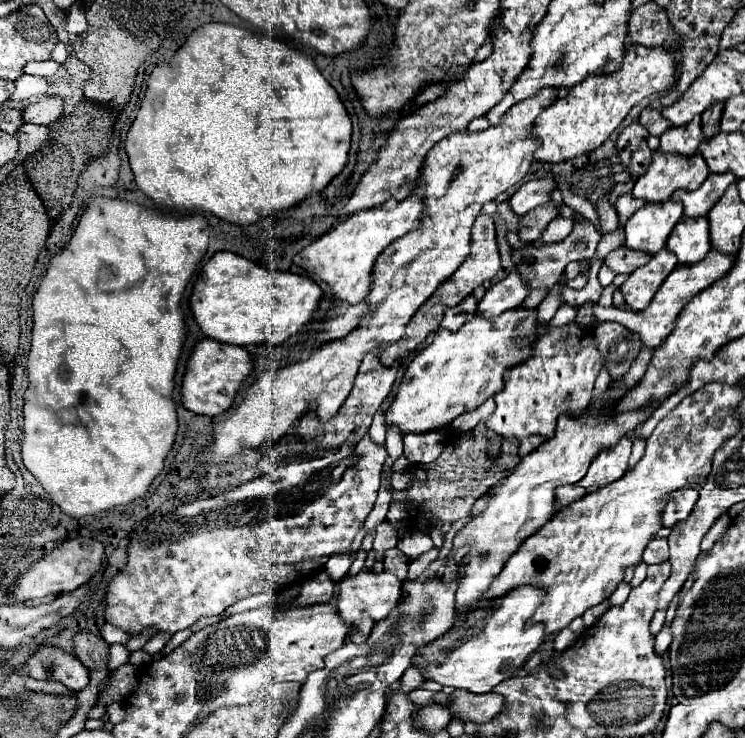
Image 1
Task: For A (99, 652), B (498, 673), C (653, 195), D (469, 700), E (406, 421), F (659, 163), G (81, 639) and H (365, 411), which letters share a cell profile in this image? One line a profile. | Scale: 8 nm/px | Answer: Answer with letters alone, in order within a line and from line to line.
A G
B
C F
D
E
H

